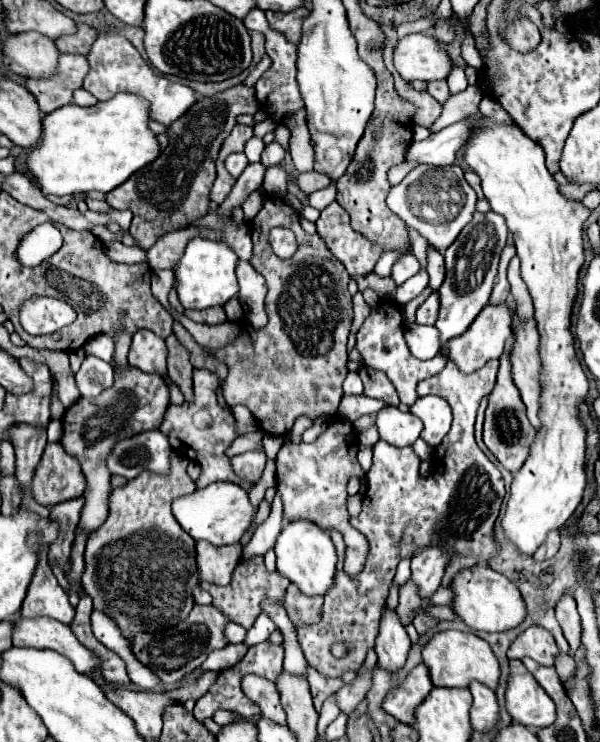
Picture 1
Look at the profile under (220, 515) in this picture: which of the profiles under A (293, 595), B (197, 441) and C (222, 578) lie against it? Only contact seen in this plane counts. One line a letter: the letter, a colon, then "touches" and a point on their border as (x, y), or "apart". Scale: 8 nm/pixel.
A: apart
B: touches (227, 481)
C: touches (216, 545)

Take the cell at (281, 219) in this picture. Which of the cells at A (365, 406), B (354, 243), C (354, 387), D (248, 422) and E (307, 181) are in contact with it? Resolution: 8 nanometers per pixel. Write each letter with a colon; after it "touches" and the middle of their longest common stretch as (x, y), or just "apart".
A: touches (339, 404)
B: touches (334, 255)
C: touches (343, 381)
D: touches (249, 411)
E: apart

